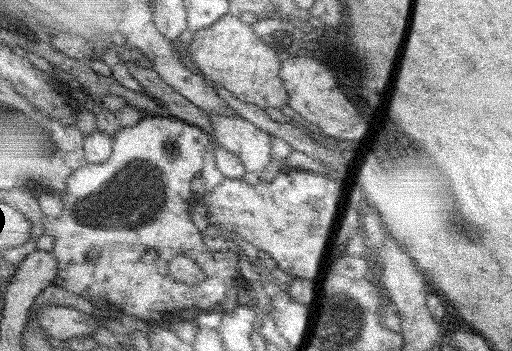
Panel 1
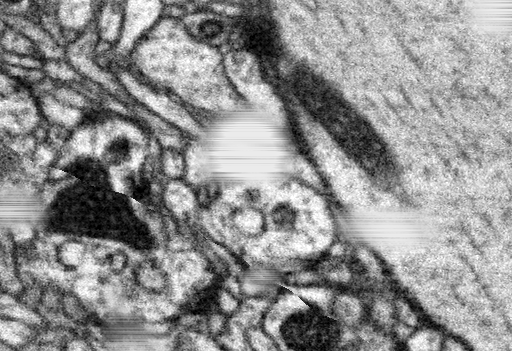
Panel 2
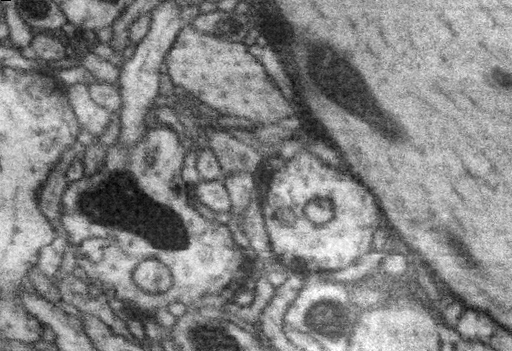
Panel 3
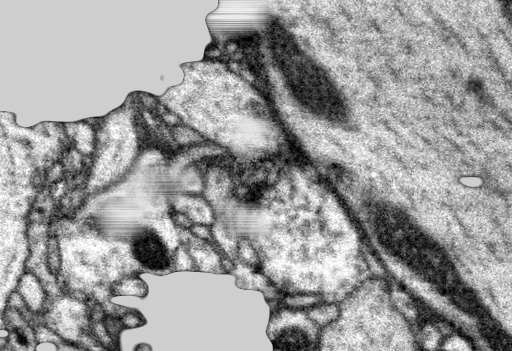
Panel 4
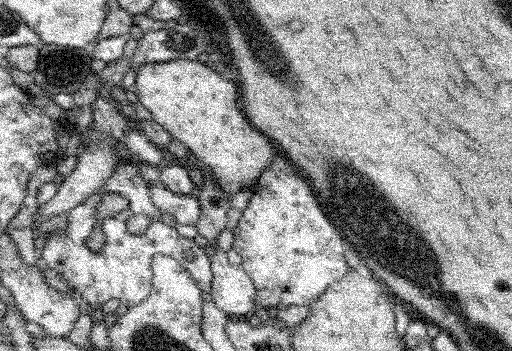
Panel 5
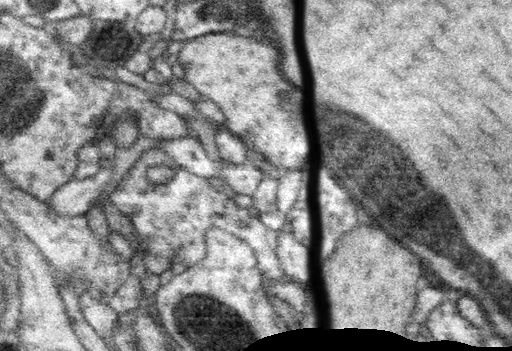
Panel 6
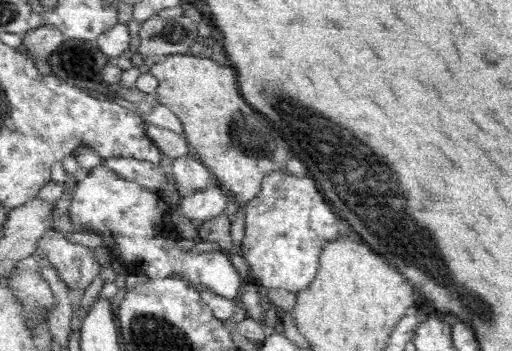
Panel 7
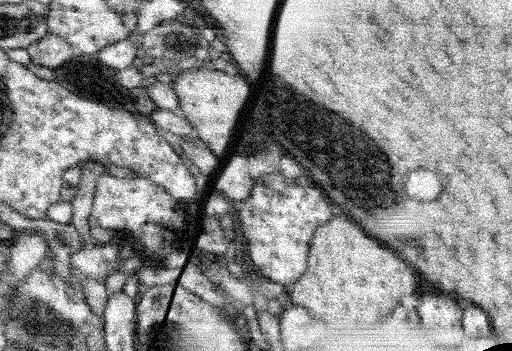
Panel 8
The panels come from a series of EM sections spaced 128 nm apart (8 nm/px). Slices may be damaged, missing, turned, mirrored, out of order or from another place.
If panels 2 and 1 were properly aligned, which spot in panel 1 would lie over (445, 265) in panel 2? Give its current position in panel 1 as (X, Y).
(478, 270)

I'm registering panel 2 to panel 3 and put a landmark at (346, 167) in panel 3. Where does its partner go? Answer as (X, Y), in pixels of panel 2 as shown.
(312, 174)

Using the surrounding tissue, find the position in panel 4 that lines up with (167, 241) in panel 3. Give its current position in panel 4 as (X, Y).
(146, 256)

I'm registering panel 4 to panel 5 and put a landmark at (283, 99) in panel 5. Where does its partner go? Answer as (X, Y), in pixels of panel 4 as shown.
(298, 98)

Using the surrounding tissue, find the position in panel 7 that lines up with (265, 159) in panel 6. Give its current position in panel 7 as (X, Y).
(221, 181)

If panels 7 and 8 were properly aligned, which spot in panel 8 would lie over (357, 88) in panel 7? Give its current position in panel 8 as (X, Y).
(343, 78)

